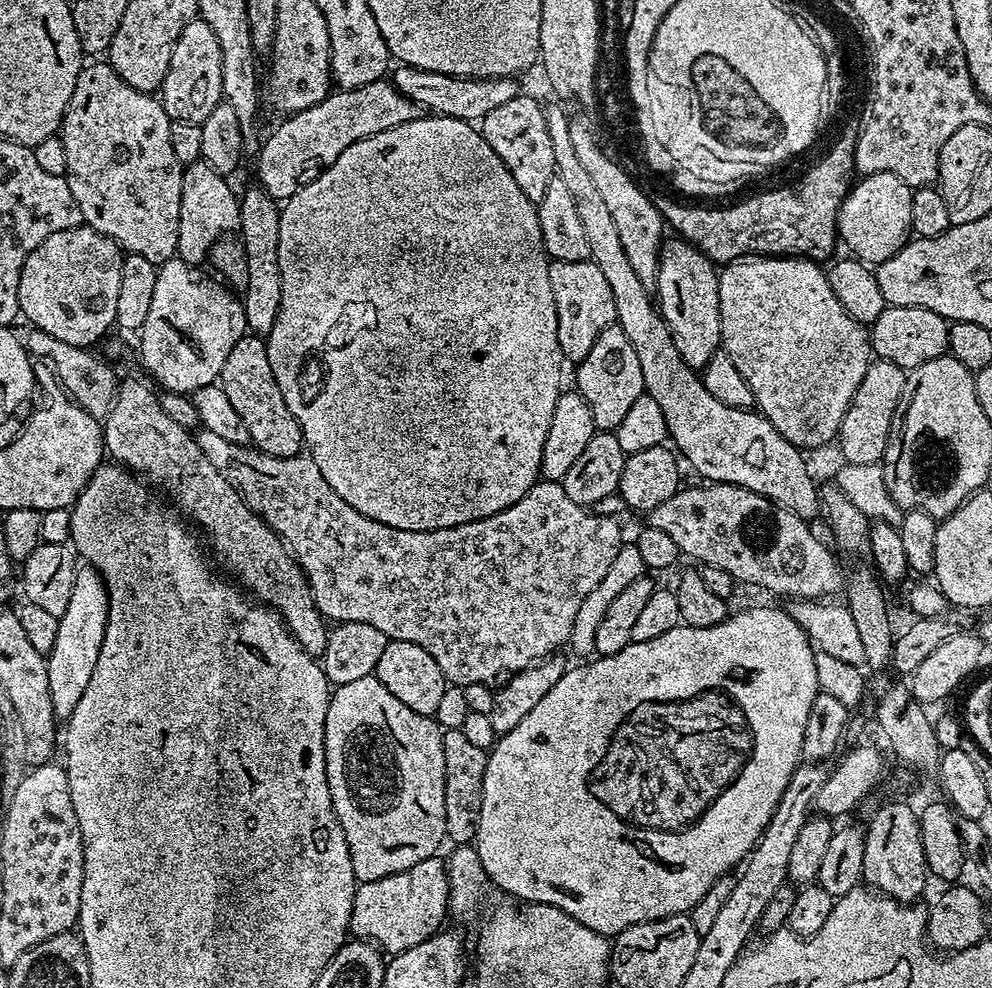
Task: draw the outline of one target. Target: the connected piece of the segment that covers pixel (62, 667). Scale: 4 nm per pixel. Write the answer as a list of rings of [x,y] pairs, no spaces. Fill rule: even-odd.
[[[91,566],[77,567],[74,591],[70,593],[70,606],[58,622],[58,638],[46,654],[48,661],[48,681],[50,682],[50,702],[54,706],[57,721],[66,722],[74,714],[90,674],[94,674],[94,662],[98,662],[98,650],[102,650],[102,638],[108,625],[108,591],[100,573]]]

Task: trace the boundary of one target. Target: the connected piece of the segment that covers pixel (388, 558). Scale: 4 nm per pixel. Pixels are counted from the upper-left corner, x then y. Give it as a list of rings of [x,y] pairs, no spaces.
[[[203,430],[195,433],[198,446],[202,454],[206,454],[207,460],[217,468],[240,492],[250,507],[266,521],[270,527],[279,534],[280,539],[288,545],[292,557],[300,563],[304,570],[304,576],[308,580],[308,585],[312,591],[314,602],[322,615],[332,622],[366,622],[370,626],[375,626],[386,634],[389,640],[401,640],[402,642],[414,642],[414,646],[422,646],[434,662],[438,662],[438,670],[442,670],[445,681],[452,686],[463,686],[465,684],[487,684],[489,686],[499,686],[504,681],[510,679],[514,674],[526,670],[532,664],[543,660],[549,654],[556,654],[561,651],[560,647],[565,647],[570,638],[570,632],[574,630],[574,618],[578,618],[578,606],[582,606],[582,598],[606,578],[606,570],[610,570],[610,562],[618,558],[618,552],[622,547],[620,540],[620,524],[612,516],[599,516],[596,510],[591,507],[574,502],[570,494],[566,494],[563,483],[554,480],[537,480],[534,486],[514,506],[494,514],[490,518],[482,518],[474,522],[459,524],[453,528],[439,528],[429,532],[415,532],[414,530],[398,530],[394,526],[386,526],[382,522],[374,522],[374,518],[366,518],[350,502],[338,498],[334,494],[334,486],[322,478],[322,470],[307,454],[291,456],[290,458],[278,458],[260,451],[255,446],[247,444],[235,444],[226,442],[219,434],[210,434]]]

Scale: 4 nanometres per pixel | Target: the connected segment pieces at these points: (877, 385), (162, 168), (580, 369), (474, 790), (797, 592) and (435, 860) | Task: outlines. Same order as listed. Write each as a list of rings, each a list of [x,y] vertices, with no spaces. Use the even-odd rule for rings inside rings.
[[[876,358],[869,364],[858,390],[854,390],[846,418],[842,418],[838,445],[840,444],[840,452],[847,463],[880,464],[883,461],[894,414],[898,410],[898,402],[907,381],[905,369],[894,362]]]
[[[107,62],[101,64],[85,63],[78,74],[78,82],[74,82],[74,94],[70,94],[70,102],[64,111],[64,121],[60,124],[58,138],[66,150],[66,170],[64,176],[70,186],[70,194],[74,194],[74,202],[78,202],[81,221],[87,227],[92,228],[98,234],[110,238],[115,244],[120,245],[125,253],[146,258],[157,266],[165,264],[167,260],[176,256],[178,246],[178,210],[182,206],[182,178],[184,168],[174,158],[174,150],[170,147],[170,126],[172,121],[168,119],[163,103],[155,95],[134,90]]]
[[[617,323],[598,334],[598,342],[594,342],[590,354],[578,361],[575,368],[575,391],[579,392],[582,398],[586,398],[590,414],[594,414],[597,429],[614,430],[618,422],[622,422],[622,417],[630,411],[630,405],[645,395],[638,354],[634,351],[634,346],[630,346],[630,338],[626,338]]]
[[[449,728],[442,738],[442,758],[446,766],[444,789],[446,790],[446,836],[456,846],[468,846],[478,834],[478,822],[482,814],[483,782],[486,778],[488,752],[482,746],[474,746],[459,728]]]
[[[705,483],[705,488],[688,488],[681,487],[680,491],[676,492],[670,498],[666,498],[666,502],[662,502],[662,506],[654,506],[654,510],[650,510],[646,514],[647,527],[654,530],[663,530],[665,534],[670,534],[670,538],[677,544],[678,550],[685,556],[689,556],[692,560],[701,560],[701,565],[709,568],[717,568],[718,570],[726,570],[731,574],[741,585],[753,584],[756,588],[765,588],[768,592],[773,592],[776,596],[784,596],[783,598],[795,598],[798,600],[818,600],[832,598],[836,592],[843,589],[844,572],[837,558],[837,555],[812,533],[812,524],[809,521],[799,517],[798,514],[792,513],[788,509],[784,509],[782,505],[775,504],[770,498],[763,496],[760,493],[755,493],[754,490],[744,489],[740,485]]]
[[[439,855],[418,862],[418,866],[410,866],[410,870],[402,870],[398,874],[390,874],[386,878],[378,878],[374,882],[357,883],[354,894],[354,906],[350,914],[348,927],[353,937],[371,941],[385,953],[395,954],[410,950],[410,946],[418,946],[418,942],[426,942],[445,927],[444,919],[450,912],[452,887],[448,881],[448,866]]]

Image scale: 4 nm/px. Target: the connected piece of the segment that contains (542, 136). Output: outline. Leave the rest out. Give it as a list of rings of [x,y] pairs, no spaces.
[[[521,94],[510,98],[510,102],[490,110],[482,121],[484,140],[502,158],[506,170],[518,182],[518,190],[530,198],[532,204],[538,205],[546,194],[546,188],[556,175],[556,162],[554,160],[554,145],[550,142],[548,129],[548,113],[545,105],[539,104],[532,96]]]

